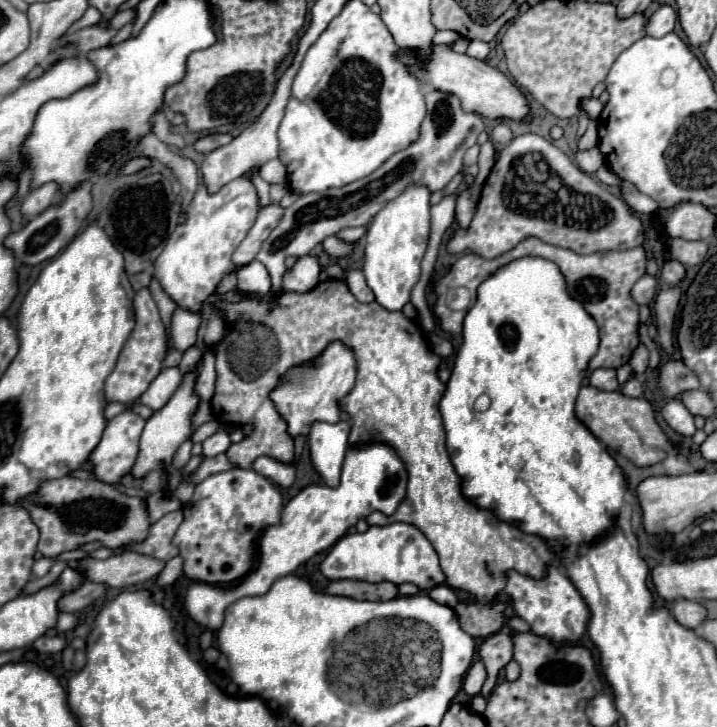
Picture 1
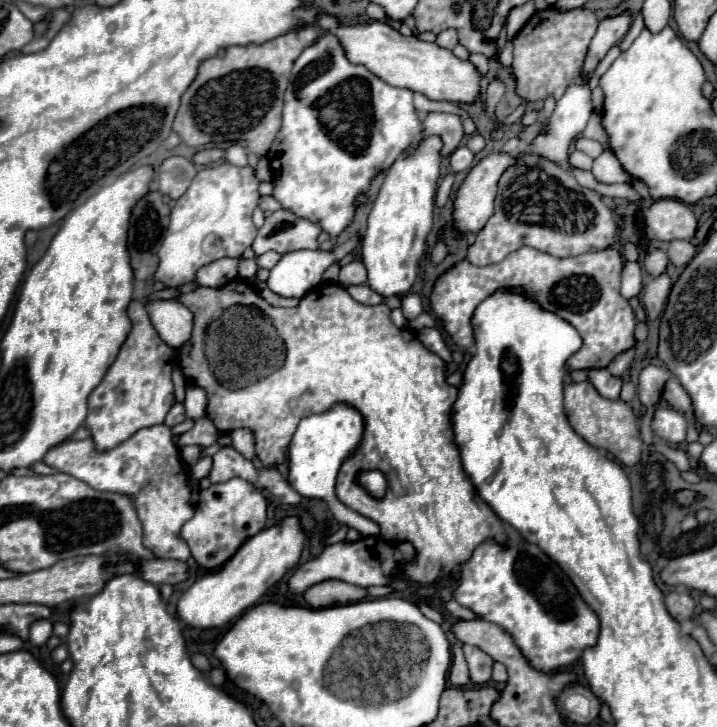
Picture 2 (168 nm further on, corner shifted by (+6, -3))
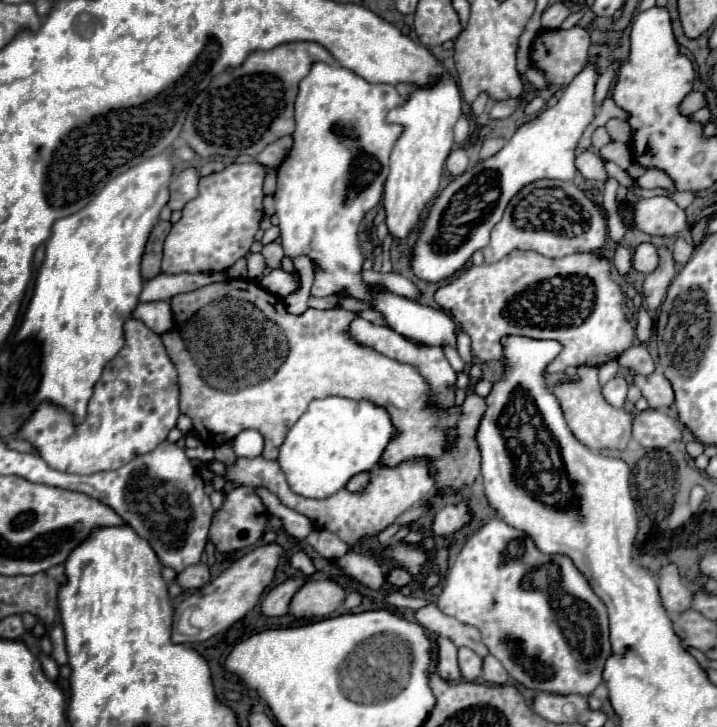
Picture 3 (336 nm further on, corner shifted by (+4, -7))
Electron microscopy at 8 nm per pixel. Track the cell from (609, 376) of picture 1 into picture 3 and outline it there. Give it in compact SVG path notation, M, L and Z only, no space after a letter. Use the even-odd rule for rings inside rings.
M621 376L611 378L605 386L603 386L603 396L605 400L615 406L615 408L623 408L625 404L625 396L627 396L627 382Z

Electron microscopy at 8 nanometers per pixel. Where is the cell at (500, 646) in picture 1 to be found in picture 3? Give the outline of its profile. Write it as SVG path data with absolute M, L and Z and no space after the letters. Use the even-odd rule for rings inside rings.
M459 648L459 670L463 680L479 680L481 676L481 658L469 648Z

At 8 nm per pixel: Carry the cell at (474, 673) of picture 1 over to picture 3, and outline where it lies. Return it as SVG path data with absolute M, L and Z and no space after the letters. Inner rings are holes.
M437 638L437 668L435 672L445 680L461 680L459 664L457 664L457 646L447 638Z

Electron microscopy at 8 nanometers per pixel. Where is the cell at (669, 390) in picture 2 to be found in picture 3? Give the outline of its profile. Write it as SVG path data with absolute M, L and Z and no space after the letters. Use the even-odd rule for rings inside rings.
M655 372L649 376L635 374L633 382L641 390L643 398L647 398L651 408L669 408L675 404L673 388L663 374L655 374Z

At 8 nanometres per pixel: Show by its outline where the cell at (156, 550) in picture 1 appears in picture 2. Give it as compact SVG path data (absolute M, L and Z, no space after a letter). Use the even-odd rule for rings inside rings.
M157 424L139 428L133 436L111 450L97 450L93 438L73 440L49 450L45 462L77 480L87 482L95 490L133 496L143 524L145 548L149 548L155 558L173 558L183 562L189 558L189 548L179 538L179 530L193 516L193 506L189 504L191 492L187 488L187 470L179 460L179 448L175 446L169 426Z

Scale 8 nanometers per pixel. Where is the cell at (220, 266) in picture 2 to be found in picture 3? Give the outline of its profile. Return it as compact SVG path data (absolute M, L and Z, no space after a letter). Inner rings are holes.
M225 272L221 274L159 274L145 282L143 292L139 294L139 302L157 302L157 300L171 300L177 294L191 292L201 288L203 284L211 284L211 280L223 280Z

